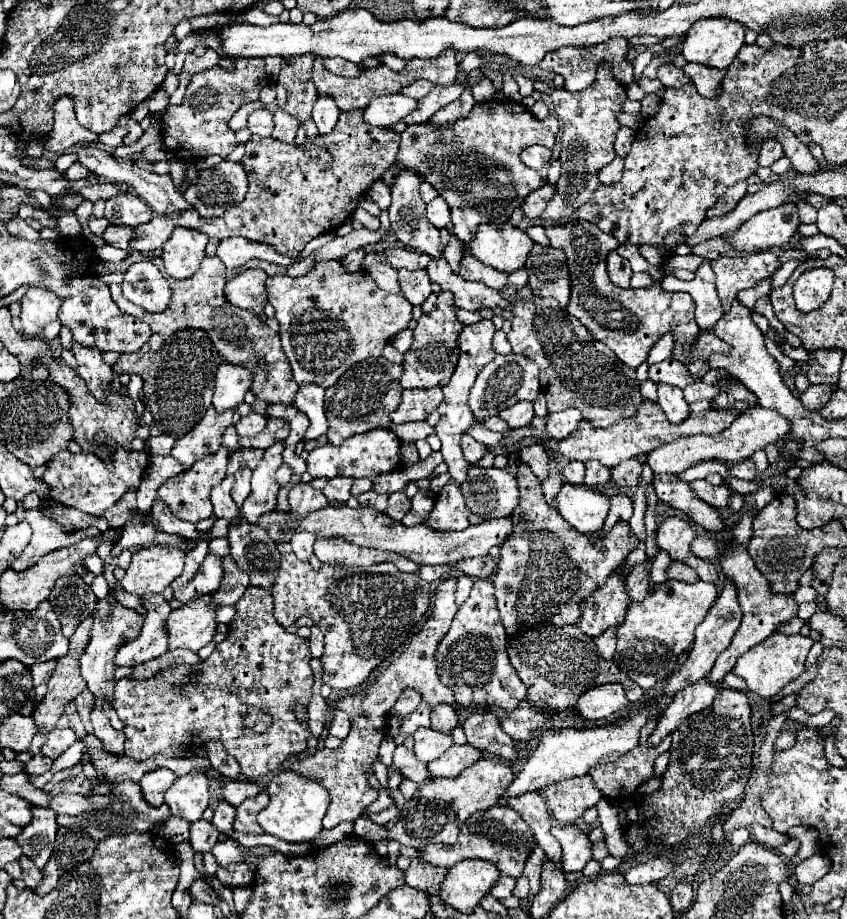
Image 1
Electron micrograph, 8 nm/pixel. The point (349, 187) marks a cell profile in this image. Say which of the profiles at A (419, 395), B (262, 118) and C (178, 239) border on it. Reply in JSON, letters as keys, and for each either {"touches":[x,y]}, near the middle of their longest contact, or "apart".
{"A":"apart","B":{"touches":[260,135]},"C":{"touches":[188,228]}}

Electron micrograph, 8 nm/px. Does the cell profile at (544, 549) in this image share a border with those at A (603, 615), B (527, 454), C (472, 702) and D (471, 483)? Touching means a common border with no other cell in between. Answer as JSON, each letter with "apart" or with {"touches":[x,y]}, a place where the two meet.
{"A":{"touches":[592,595]},"B":{"touches":[530,469]},"C":{"touches":[497,609]},"D":{"touches":[518,493]}}

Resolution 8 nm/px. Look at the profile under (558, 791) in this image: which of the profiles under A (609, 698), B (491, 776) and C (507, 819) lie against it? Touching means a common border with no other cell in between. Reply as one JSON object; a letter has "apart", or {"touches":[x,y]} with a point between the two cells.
{"A":"apart","B":"apart","C":"apart"}

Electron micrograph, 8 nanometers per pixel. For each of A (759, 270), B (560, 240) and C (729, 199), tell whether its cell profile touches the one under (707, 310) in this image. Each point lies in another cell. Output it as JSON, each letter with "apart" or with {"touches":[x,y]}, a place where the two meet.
{"A":{"touches":[715,287]},"B":{"touches":[689,295]},"C":"apart"}

